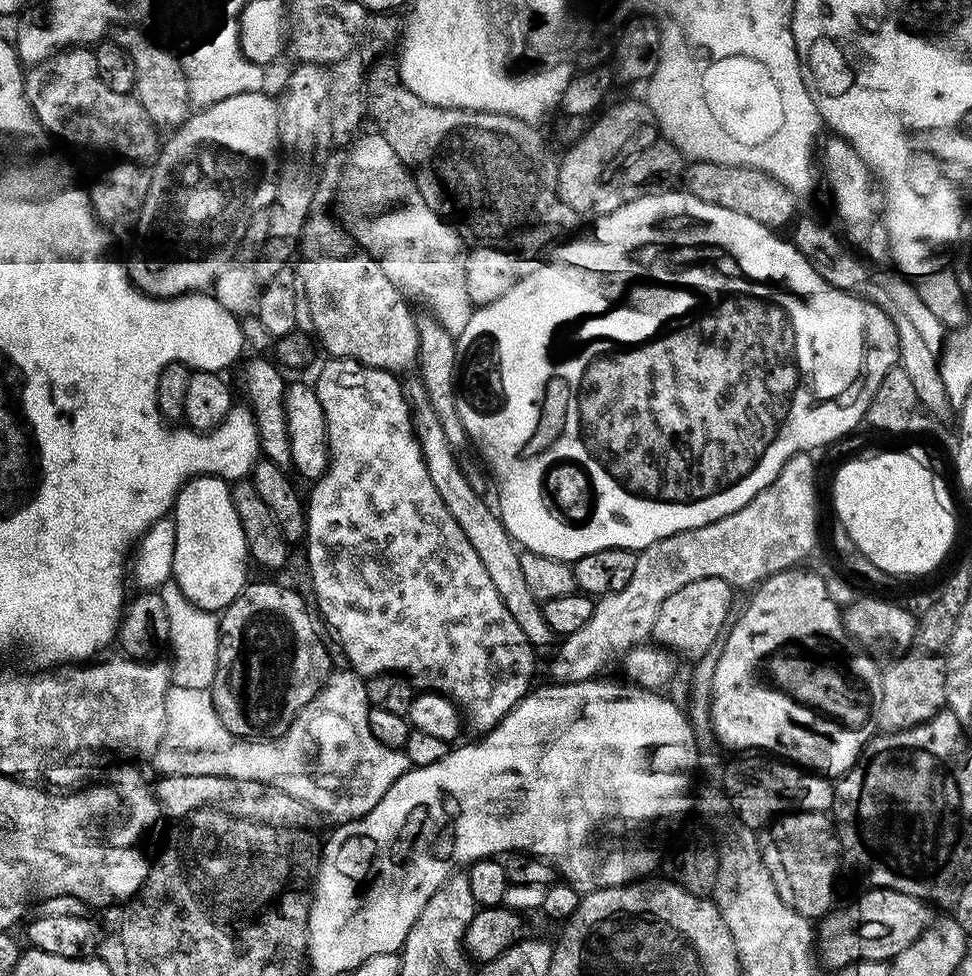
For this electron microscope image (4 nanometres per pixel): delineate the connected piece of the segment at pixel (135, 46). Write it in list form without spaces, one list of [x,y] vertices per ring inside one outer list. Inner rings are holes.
[[[120,26],[115,29],[114,39],[118,46],[122,46],[134,58],[136,67],[136,91],[134,93],[137,100],[142,102],[146,114],[158,126],[172,124],[179,126],[188,119],[193,111],[192,88],[189,84],[187,74],[184,72],[184,65],[181,57],[175,56],[172,52],[167,52],[163,43],[151,40],[141,29],[136,26]]]

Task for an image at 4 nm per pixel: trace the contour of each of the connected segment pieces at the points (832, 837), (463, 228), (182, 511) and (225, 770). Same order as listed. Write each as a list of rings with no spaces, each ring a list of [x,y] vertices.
[[[795,811],[771,821],[763,833],[760,853],[786,906],[809,918],[823,918],[833,911],[832,891],[842,857],[833,821],[825,813]]]
[[[377,59],[376,63],[372,65],[366,81],[370,97],[370,116],[371,119],[376,119],[376,124],[380,127],[379,135],[386,142],[390,142],[390,146],[394,146],[394,152],[398,154],[398,158],[407,165],[408,171],[416,179],[416,185],[424,201],[439,216],[443,216],[445,220],[455,225],[462,233],[465,241],[471,242],[476,246],[486,248],[512,246],[512,243],[524,231],[527,233],[529,230],[535,229],[543,221],[546,210],[550,210],[550,206],[557,203],[558,197],[556,191],[558,190],[558,170],[560,169],[557,153],[552,153],[551,146],[544,141],[543,134],[536,129],[537,125],[527,120],[519,120],[518,118],[509,116],[506,112],[479,112],[478,110],[466,110],[465,108],[442,108],[439,104],[433,104],[431,100],[425,98],[421,93],[420,97],[418,93],[411,92],[406,85],[400,84],[399,70],[390,61],[384,59]]]
[[[193,476],[176,493],[170,519],[176,528],[172,580],[193,609],[219,614],[249,583],[246,534],[238,522],[229,481],[219,476]]]
[[[351,670],[343,671],[329,672],[319,694],[306,702],[291,726],[275,738],[235,736],[218,718],[211,691],[171,685],[166,694],[166,730],[162,734],[162,742],[158,742],[158,750],[150,758],[150,764],[164,776],[225,776],[262,782],[306,802],[321,817],[329,816],[336,820],[332,822],[357,820],[382,802],[382,794],[386,794],[386,790],[402,778],[410,765],[401,749],[382,746],[382,742],[370,734],[370,705],[364,680]]]

